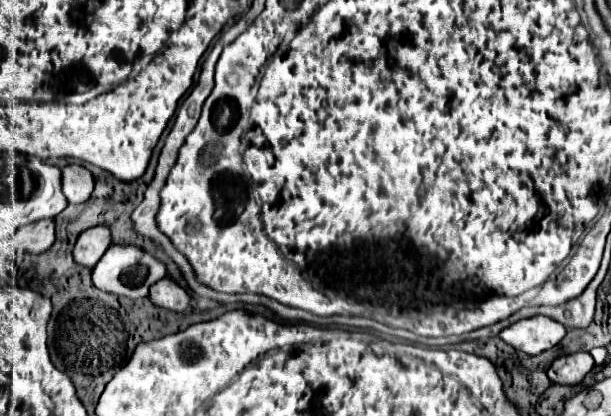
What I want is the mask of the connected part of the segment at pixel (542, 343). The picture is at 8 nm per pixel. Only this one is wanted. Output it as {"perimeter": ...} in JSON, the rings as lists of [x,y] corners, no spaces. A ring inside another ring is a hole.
{"perimeter":[[[548,316],[524,318],[500,332],[500,338],[506,344],[530,356],[554,348],[564,336],[566,336],[566,328]]]}

